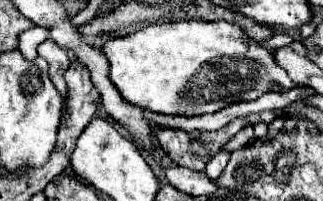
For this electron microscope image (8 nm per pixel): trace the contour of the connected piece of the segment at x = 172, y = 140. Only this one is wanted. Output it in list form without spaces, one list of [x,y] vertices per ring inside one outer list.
[[[260,112],[246,118],[238,118],[230,122],[230,126],[224,126],[222,130],[216,130],[216,132],[196,130],[194,134],[186,134],[182,130],[156,130],[156,138],[172,162],[196,172],[204,172],[206,164],[246,124],[272,122],[272,118],[274,118],[274,112]]]

